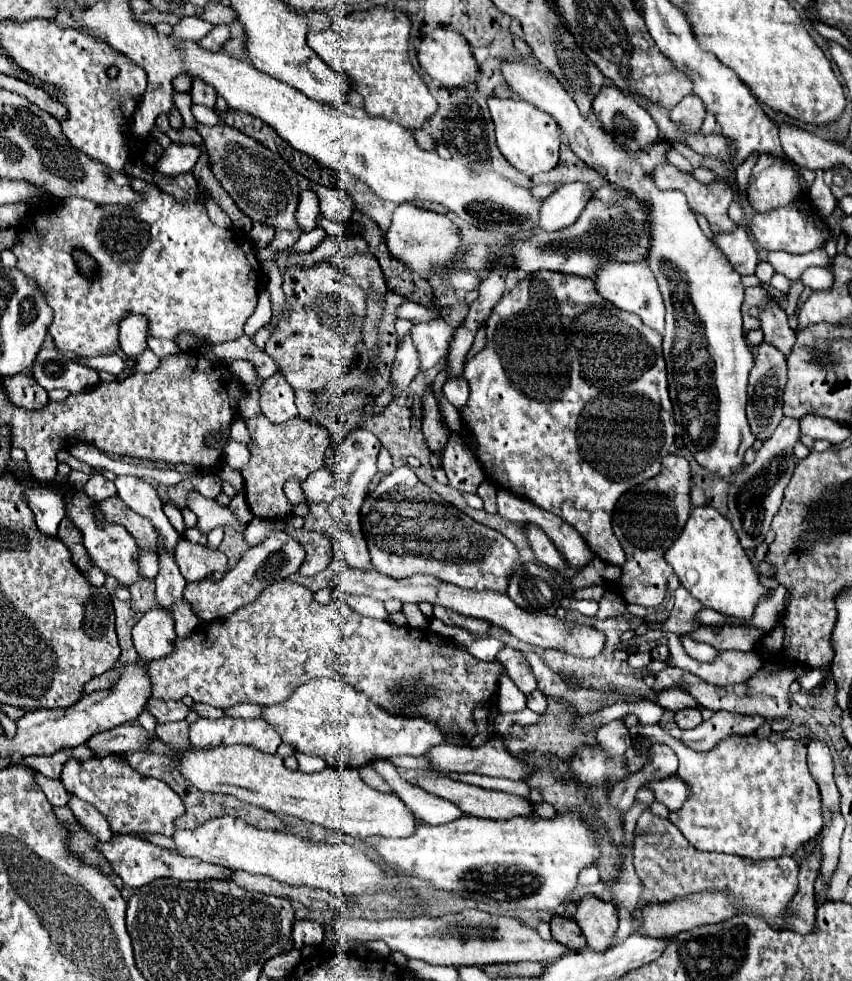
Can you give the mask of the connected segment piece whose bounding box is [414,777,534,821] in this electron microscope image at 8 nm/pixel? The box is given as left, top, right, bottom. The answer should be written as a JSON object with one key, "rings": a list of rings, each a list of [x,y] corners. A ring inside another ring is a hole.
{"rings":[[[442,777],[442,779],[416,779],[414,785],[420,785],[422,789],[452,801],[466,815],[474,815],[474,817],[482,817],[482,819],[500,819],[500,821],[508,821],[508,819],[514,819],[514,817],[534,817],[534,807],[532,807],[532,803],[528,799],[518,797],[518,795],[510,795],[510,793],[504,793],[504,791],[492,791],[492,789],[462,783],[462,781],[452,781],[448,777]]]}

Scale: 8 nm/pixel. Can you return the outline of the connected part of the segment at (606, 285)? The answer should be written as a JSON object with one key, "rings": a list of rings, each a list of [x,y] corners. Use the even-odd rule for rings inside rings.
{"rings":[[[608,263],[604,269],[594,279],[600,295],[608,301],[612,301],[616,307],[628,313],[636,313],[644,325],[656,329],[658,333],[664,333],[664,303],[662,295],[658,289],[658,281],[652,275],[650,267],[646,263],[636,263],[636,265],[618,265],[618,263]]]}

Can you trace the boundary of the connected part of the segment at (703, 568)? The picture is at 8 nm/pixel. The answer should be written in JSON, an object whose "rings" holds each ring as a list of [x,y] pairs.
{"rings":[[[694,507],[682,533],[674,545],[666,551],[666,561],[672,565],[680,583],[698,599],[704,607],[720,611],[730,617],[750,619],[758,599],[768,593],[756,577],[754,565],[742,549],[736,531],[730,521],[722,517],[714,507]]]}

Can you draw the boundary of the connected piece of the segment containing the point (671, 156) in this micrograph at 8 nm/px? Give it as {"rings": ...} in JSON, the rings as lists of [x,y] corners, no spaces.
{"rings":[[[671,148],[667,152],[666,157],[668,162],[674,165],[675,167],[678,167],[680,171],[688,174],[692,173],[693,167],[690,162],[675,149]]]}

